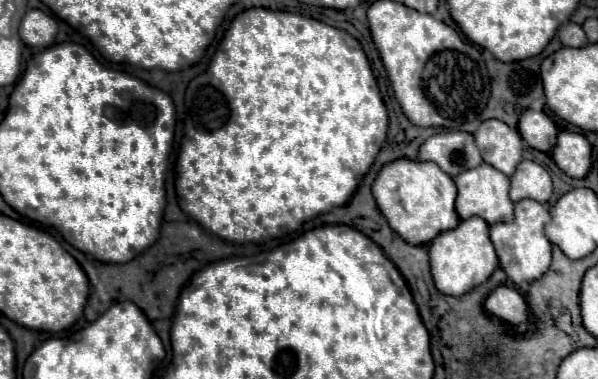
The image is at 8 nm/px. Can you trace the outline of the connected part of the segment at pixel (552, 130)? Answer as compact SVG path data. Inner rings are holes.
M524 110L518 122L518 132L536 150L550 152L556 146L558 128L544 112Z

